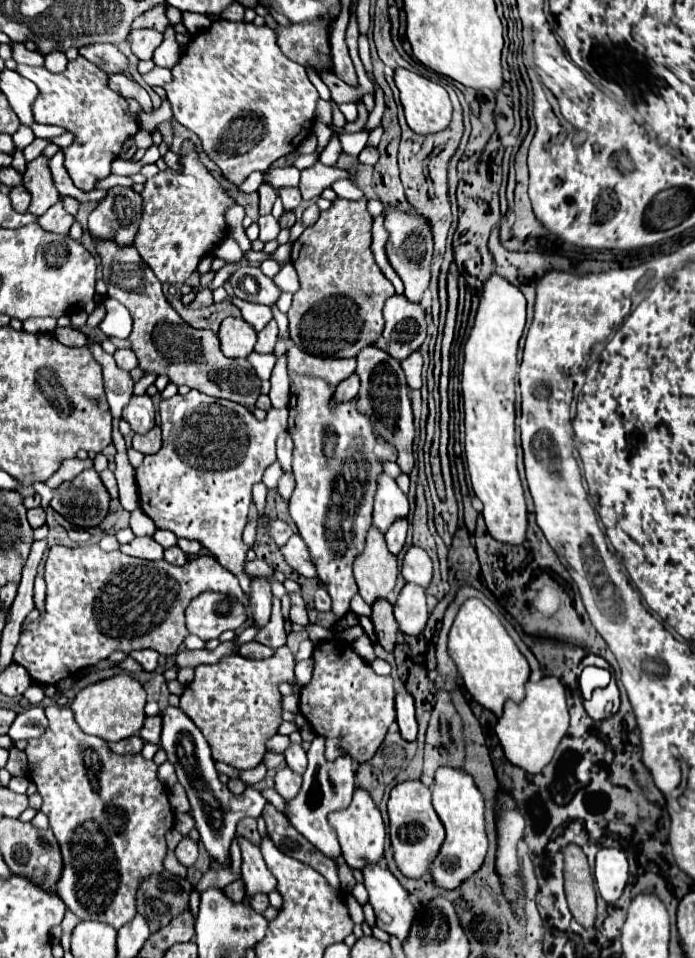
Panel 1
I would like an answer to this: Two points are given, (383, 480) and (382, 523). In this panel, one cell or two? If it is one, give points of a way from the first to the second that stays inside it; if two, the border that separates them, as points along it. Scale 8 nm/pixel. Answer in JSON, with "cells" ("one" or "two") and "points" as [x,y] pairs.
{"cells":"one","points":[[388,502]]}

